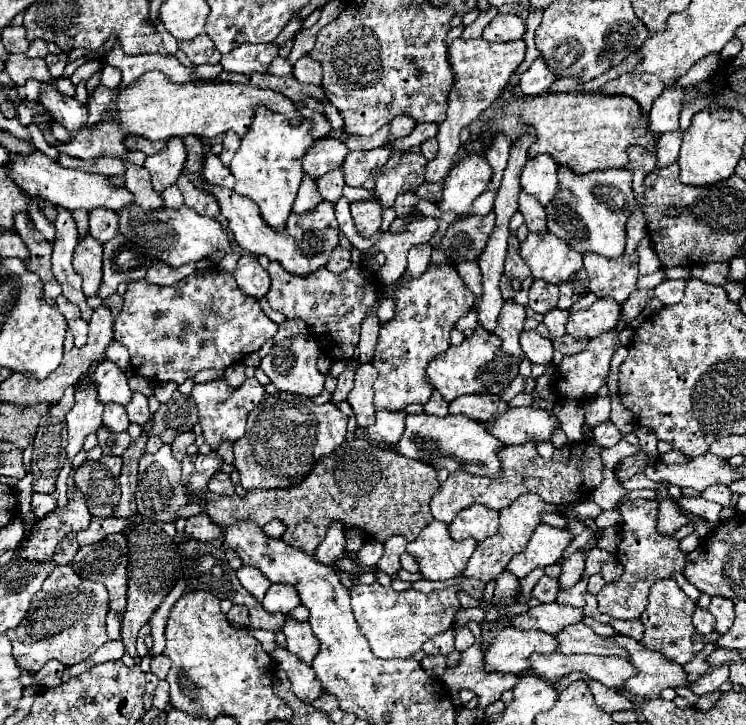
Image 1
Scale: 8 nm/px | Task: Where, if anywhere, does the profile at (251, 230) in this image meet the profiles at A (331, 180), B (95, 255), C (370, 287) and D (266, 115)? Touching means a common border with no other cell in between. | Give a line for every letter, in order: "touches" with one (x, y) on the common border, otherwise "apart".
A: touches (329, 201)
B: apart
C: touches (295, 274)
D: touches (261, 215)

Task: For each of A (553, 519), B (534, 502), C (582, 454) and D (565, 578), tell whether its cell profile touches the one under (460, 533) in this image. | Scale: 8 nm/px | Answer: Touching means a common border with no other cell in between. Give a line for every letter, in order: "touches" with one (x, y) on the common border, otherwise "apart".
A: apart
B: touches (497, 529)
C: touches (472, 505)
D: apart

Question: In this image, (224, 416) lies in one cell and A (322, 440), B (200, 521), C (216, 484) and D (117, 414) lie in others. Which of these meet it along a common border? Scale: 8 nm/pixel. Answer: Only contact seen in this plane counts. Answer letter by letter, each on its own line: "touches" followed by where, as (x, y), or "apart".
A: touches (247, 417)
B: apart
C: apart
D: apart

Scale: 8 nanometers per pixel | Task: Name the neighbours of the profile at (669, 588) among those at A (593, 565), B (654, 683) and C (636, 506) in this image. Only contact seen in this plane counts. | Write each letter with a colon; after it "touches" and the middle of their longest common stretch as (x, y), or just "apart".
A: apart
B: touches (658, 652)
C: touches (648, 593)

